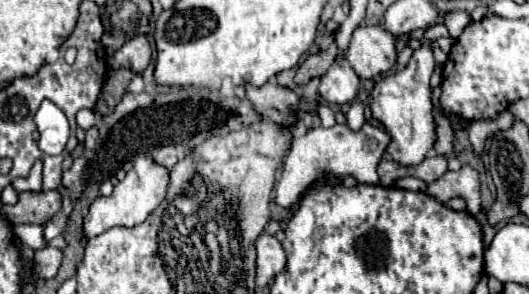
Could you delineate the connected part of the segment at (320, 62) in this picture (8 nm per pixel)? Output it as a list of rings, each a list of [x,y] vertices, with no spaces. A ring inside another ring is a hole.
[[[332,44],[326,52],[318,52],[318,54],[310,56],[310,58],[298,68],[296,84],[304,84],[304,82],[308,82],[312,76],[324,74],[324,72],[330,68],[330,64],[332,64],[334,58],[336,58],[336,46],[334,46],[334,44]]]

